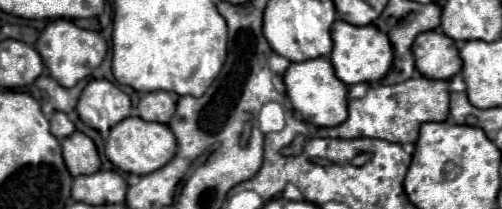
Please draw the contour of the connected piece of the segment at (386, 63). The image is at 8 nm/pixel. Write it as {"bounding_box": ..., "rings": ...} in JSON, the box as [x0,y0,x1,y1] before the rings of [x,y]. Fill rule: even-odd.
{"bounding_box":[330,21,392,85],"rings":[[[336,21],[332,25],[332,41],[334,49],[330,61],[336,69],[336,77],[340,77],[340,81],[344,81],[346,85],[380,81],[392,67],[392,45],[388,41],[388,35],[380,33],[380,29],[376,29],[374,25],[356,27],[348,25],[346,21]]]}

